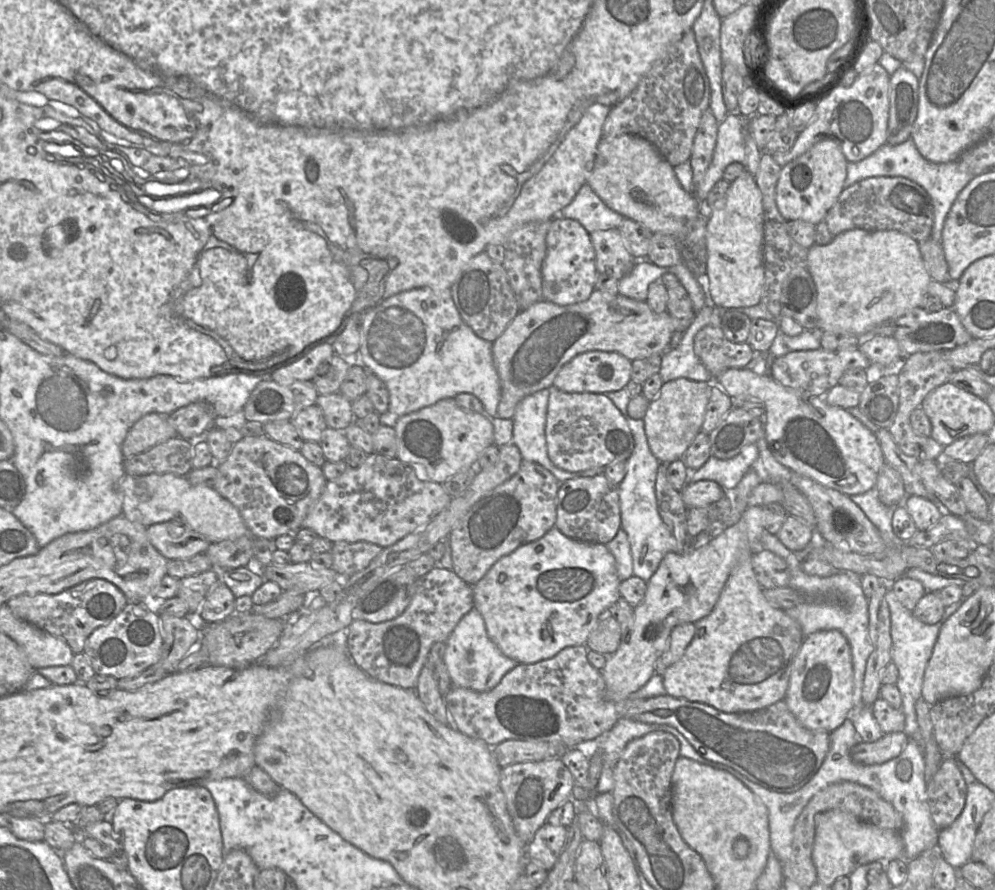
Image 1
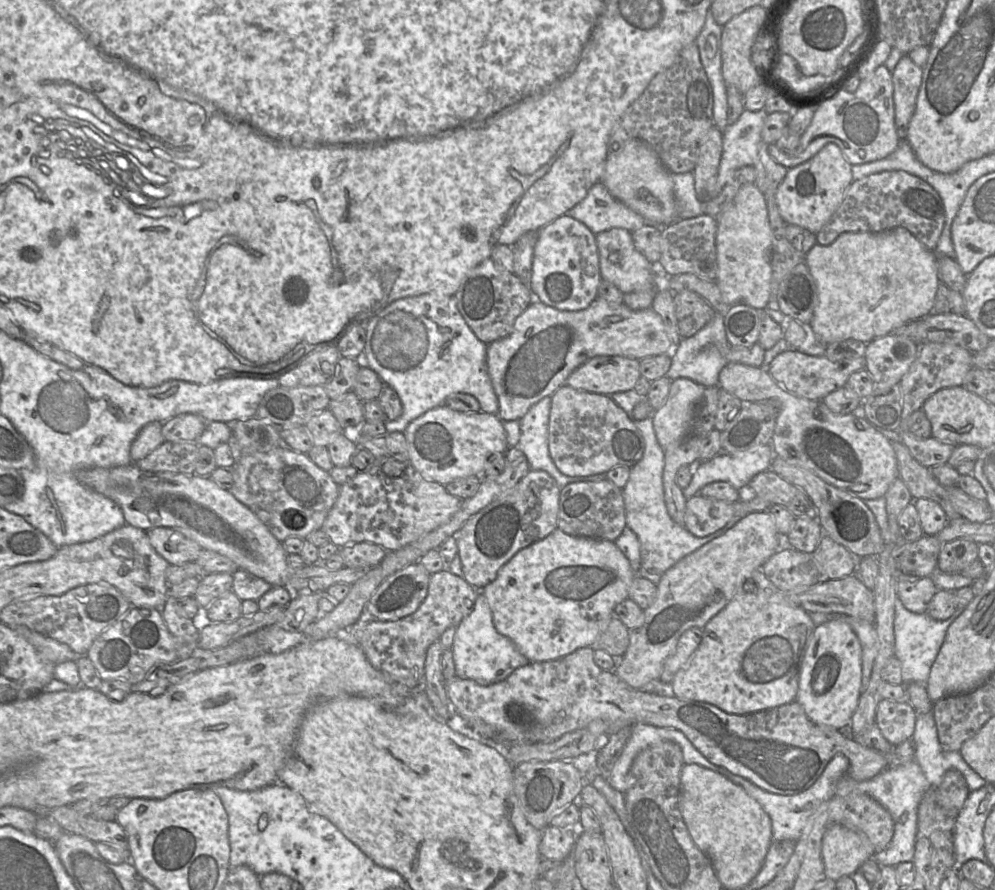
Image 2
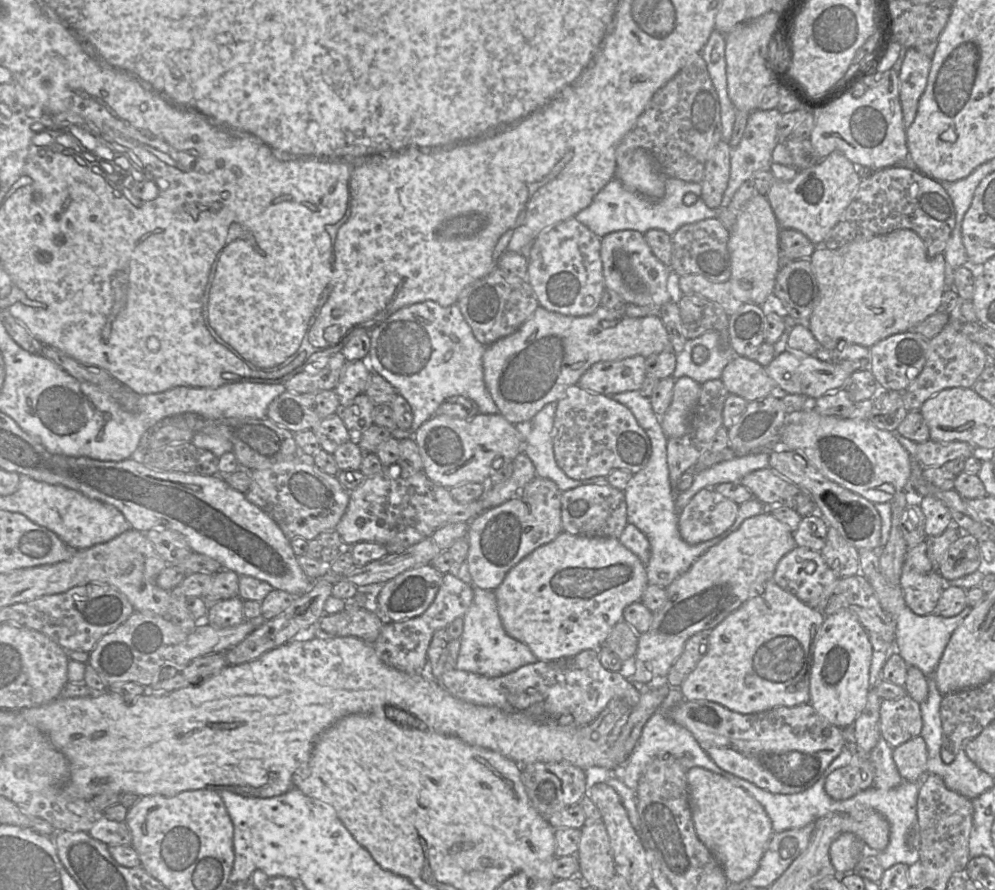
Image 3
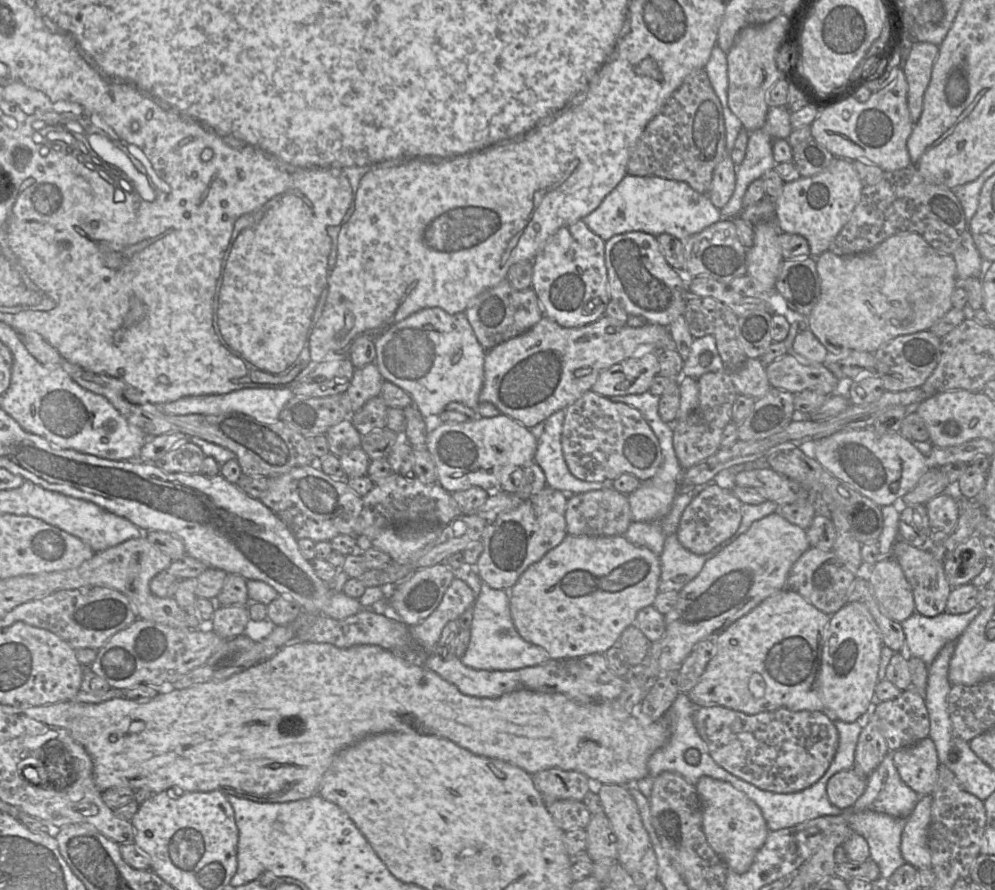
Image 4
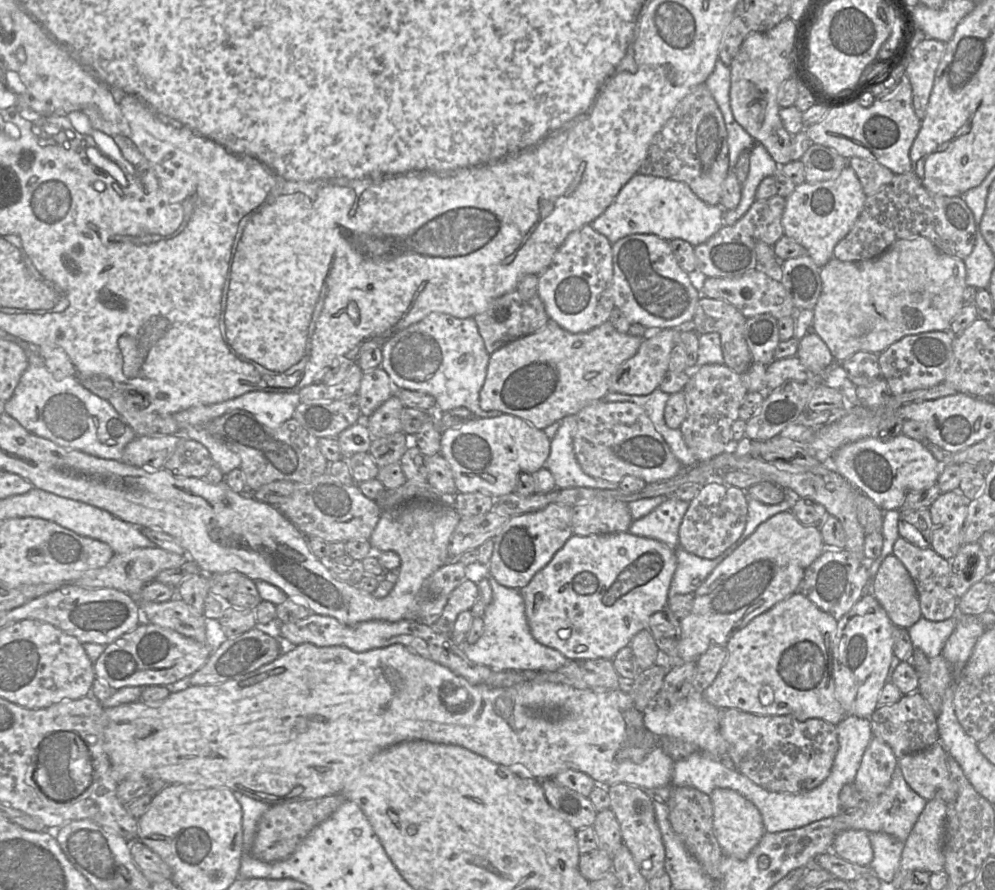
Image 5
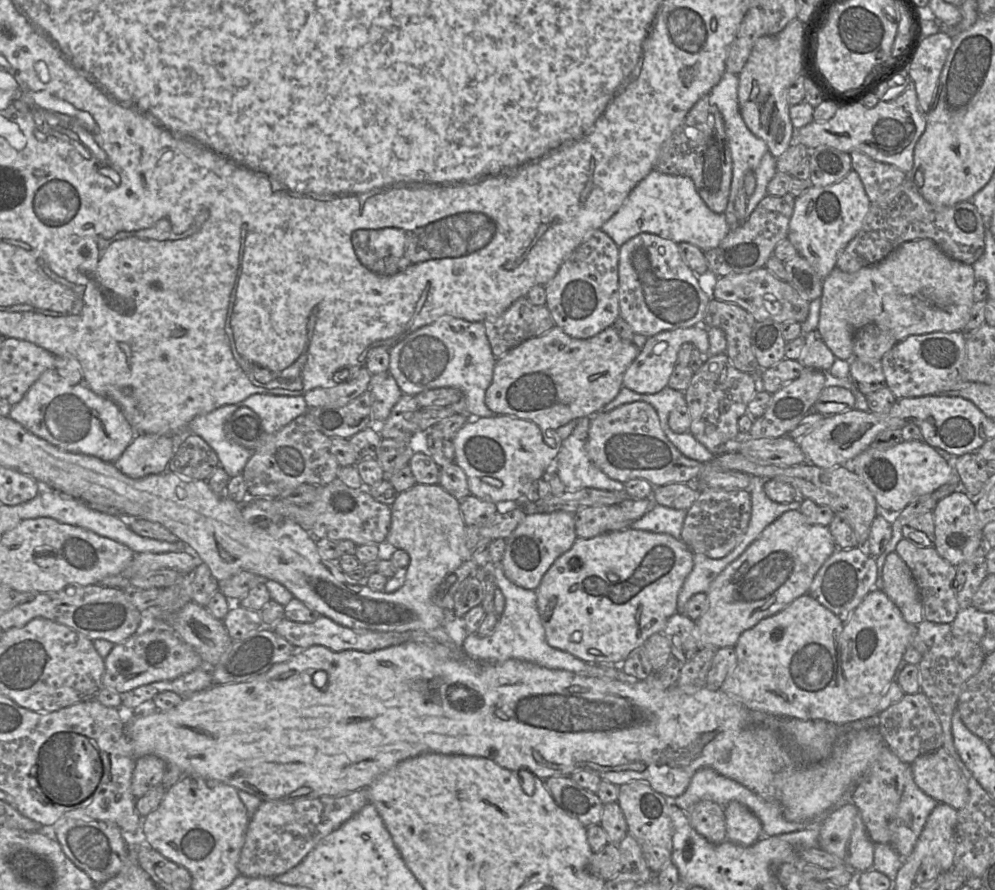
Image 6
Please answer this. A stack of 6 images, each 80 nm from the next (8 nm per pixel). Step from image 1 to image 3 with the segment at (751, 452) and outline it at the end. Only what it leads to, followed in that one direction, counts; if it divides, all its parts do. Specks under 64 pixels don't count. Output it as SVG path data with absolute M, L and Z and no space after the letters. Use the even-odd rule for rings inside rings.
M771 452L748 453L731 460L723 461L699 472L693 472L691 487L675 496L677 510L683 509L691 498L700 490L714 488L721 483L740 483L741 479L759 469L769 467Z

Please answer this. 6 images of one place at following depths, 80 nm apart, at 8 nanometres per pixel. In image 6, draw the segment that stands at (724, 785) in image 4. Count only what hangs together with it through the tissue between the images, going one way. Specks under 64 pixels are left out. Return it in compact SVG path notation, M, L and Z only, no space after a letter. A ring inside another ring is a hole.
M740 802L724 806L726 839L743 846L751 846L762 837L762 825L757 816Z

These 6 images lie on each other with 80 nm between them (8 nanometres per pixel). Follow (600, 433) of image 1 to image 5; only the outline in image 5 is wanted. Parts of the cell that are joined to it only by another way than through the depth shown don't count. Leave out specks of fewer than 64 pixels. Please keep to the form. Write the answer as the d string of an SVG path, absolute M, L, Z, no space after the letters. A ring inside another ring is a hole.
M595 401L576 415L573 429L573 449L585 474L617 483L625 476L635 476L646 483L674 477L684 467L657 432L645 410L635 403Z

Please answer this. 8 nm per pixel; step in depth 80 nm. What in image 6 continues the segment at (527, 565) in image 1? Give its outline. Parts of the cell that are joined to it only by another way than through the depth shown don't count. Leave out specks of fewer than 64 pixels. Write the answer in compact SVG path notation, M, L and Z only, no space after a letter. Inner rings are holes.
M630 527L593 538L577 538L534 590L546 642L586 663L620 665L631 652L641 649L651 635L661 633L668 619L678 613L678 594L693 568L693 557L694 553L680 538Z

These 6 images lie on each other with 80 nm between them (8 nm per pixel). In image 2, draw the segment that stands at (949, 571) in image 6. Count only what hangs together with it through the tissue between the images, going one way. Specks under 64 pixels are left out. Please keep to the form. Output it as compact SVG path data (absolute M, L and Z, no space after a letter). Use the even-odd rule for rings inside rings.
M900 576L897 594L903 605L913 613L926 613L938 588L930 577Z

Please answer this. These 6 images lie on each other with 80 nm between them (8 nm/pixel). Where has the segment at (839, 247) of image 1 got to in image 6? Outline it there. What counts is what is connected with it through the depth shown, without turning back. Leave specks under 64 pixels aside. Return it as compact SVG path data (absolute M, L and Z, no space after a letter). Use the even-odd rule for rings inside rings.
M930 239L902 243L882 261L854 273L846 273L837 266L823 279L817 336L834 356L849 361L853 358L855 333L869 324L887 330L899 342L911 335L932 332L963 332L974 304L973 287L976 283L972 265L955 260L944 253Z

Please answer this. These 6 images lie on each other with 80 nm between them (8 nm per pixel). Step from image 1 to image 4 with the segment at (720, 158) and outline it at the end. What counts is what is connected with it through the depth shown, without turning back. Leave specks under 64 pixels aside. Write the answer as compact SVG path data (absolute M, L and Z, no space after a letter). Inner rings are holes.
M769 107L764 125L754 131L748 132L748 145L743 162L735 165L736 184L734 192L728 203L722 207L721 219L731 219L743 210L742 199L748 186L756 179L760 179L768 170L773 170L776 162L773 157L773 144L777 139L787 139L793 128L790 121L791 113L785 107Z

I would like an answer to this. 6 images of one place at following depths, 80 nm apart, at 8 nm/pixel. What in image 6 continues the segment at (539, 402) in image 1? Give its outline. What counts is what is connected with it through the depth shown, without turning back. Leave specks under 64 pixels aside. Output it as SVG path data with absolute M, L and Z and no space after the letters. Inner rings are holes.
M591 417L578 419L572 433L562 441L553 469L566 491L592 488L610 492L624 491L624 483L609 478L594 466L585 449Z

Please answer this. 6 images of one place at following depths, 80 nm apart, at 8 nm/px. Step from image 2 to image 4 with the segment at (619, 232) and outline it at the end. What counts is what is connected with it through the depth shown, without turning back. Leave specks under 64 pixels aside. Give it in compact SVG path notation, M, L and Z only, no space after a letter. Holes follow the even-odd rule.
M641 231L615 235L605 242L608 287L614 299L629 315L642 316L648 323L668 327L683 315L688 293L686 277L665 260L657 238Z

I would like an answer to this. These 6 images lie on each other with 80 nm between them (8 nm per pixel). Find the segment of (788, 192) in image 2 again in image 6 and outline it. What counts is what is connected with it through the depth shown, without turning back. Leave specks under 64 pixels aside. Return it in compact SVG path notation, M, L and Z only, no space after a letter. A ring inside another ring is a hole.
M854 170L834 184L823 187L813 185L795 198L788 240L824 279L836 267L839 252L861 229L870 205L860 176Z

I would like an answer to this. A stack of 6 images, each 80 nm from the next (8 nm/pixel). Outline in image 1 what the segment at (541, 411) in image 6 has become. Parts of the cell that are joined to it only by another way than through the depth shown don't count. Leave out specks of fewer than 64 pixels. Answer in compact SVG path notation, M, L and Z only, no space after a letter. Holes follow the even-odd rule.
M595 289L583 302L566 306L541 299L520 311L492 343L501 395L497 417L512 419L518 403L528 395L553 387L561 368L578 354L588 351L619 353L633 361L661 356L668 350L676 320L668 313L657 314L646 301Z

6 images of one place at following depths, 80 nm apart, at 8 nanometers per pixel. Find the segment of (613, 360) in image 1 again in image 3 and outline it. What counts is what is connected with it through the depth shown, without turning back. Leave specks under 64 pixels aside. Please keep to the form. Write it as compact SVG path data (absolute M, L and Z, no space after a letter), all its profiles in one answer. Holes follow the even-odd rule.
M633 356L597 362L581 376L577 385L603 395L638 391L646 378L645 361L642 356Z

